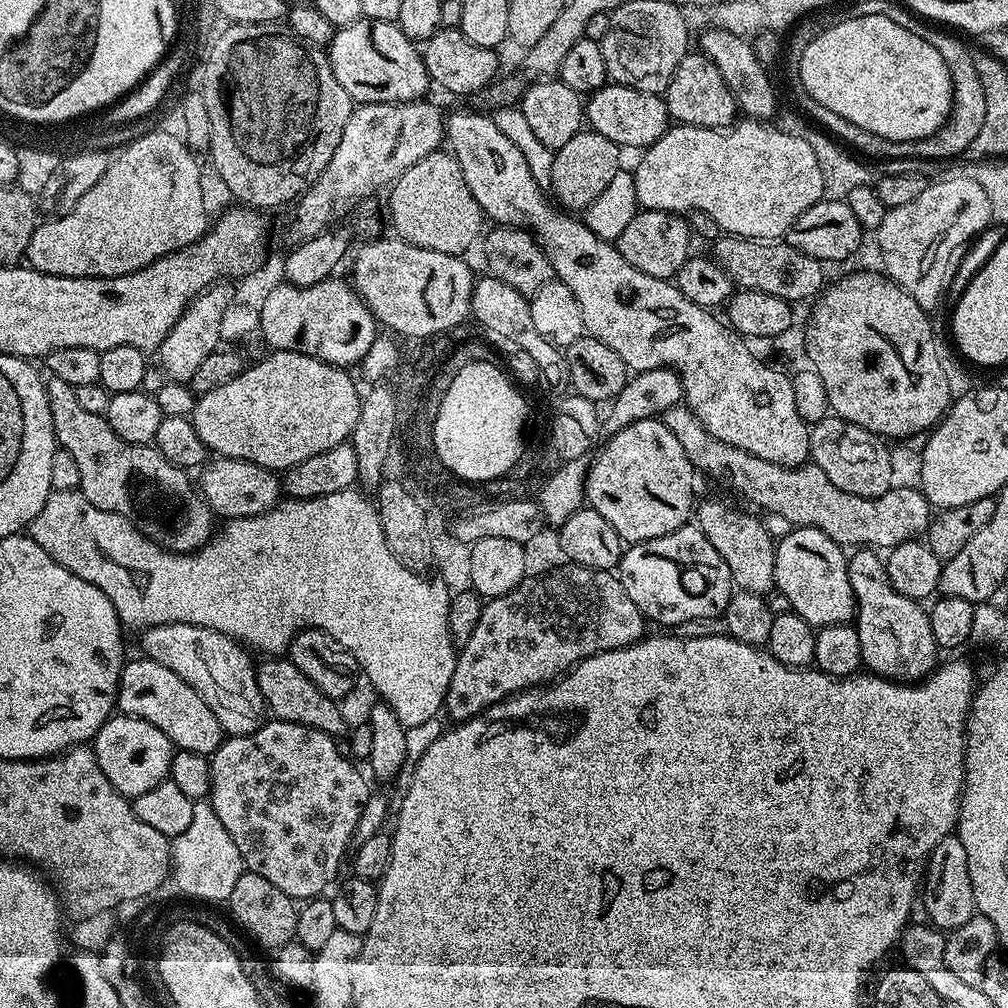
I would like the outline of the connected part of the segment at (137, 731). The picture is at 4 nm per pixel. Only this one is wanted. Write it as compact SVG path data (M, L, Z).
M116 714L97 730L94 737L94 751L98 766L102 766L102 774L106 774L110 786L114 786L114 790L121 792L123 796L135 798L138 794L146 794L146 790L154 790L154 786L169 779L168 771L172 765L174 745L166 738L166 734L162 734L162 730L158 730L158 726L150 726L150 722L137 716Z

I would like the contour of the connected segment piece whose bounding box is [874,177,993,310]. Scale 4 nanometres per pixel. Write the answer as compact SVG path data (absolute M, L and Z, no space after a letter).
M951 177L949 181L935 181L929 183L928 188L922 190L922 194L918 194L918 198L914 198L914 202L906 202L906 206L889 208L886 218L882 218L882 226L876 229L874 239L876 239L877 246L880 247L880 260L884 263L884 265L882 265L883 271L902 290L906 290L906 294L910 294L910 298L914 298L914 302L918 302L918 306L922 306L926 310L932 310L932 307L934 307L940 299L945 299L948 291L948 283L952 281L952 275L956 273L956 267L962 258L964 249L992 223L990 198L986 198L986 190L982 190L982 186L978 186L978 182L974 182L968 177Z

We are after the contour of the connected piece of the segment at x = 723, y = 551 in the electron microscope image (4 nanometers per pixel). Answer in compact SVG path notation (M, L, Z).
M704 500L695 505L694 524L700 533L714 546L718 558L726 562L732 575L732 583L742 592L768 594L776 583L774 562L776 546L774 536L764 529L764 524L756 516L743 512L740 508L731 508L724 500Z

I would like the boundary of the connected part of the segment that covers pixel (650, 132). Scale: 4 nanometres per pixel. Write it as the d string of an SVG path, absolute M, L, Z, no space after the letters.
M609 82L587 97L586 124L591 131L606 134L610 142L620 146L645 149L658 142L658 138L662 138L668 131L670 117L663 95L634 90L625 84Z

